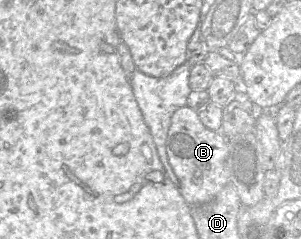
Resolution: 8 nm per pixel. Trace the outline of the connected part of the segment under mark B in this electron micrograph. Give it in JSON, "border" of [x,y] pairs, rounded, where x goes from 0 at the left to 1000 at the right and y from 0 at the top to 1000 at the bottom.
{"border":[[[628,444],[585,460],[551,590],[561,682],[595,753],[595,795],[628,862],[658,862],[704,841],[761,766],[754,703],[757,615],[731,548],[688,536],[658,473]]]}

